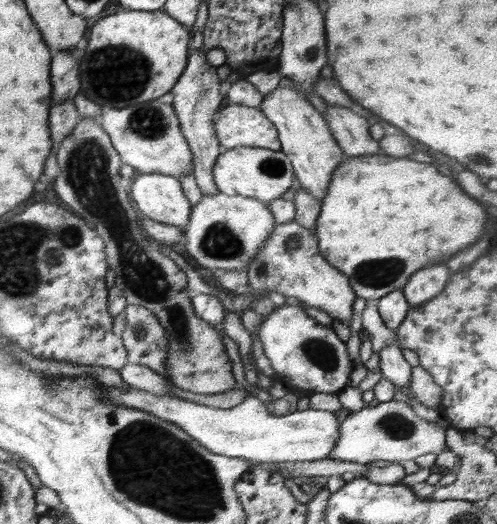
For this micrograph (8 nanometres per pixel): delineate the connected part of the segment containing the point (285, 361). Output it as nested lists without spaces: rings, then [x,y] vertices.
[[[289,301],[272,311],[257,328],[264,355],[270,360],[275,379],[282,381],[300,396],[315,393],[338,394],[346,385],[355,369],[349,360],[344,343],[331,326],[320,324],[306,314],[304,306]]]

